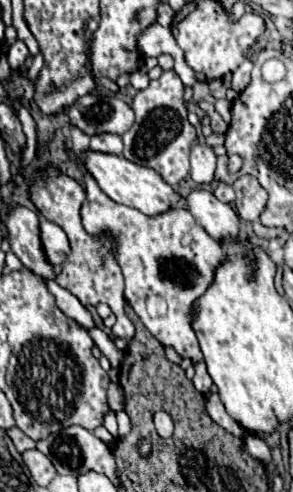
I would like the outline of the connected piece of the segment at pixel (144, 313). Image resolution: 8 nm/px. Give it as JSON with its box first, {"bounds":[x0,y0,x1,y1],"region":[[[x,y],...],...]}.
{"bounds":[80,171,224,363],"region":[[[84,171],[86,177],[86,201],[82,203],[80,209],[80,217],[82,217],[82,225],[88,233],[98,235],[100,231],[112,231],[116,235],[116,259],[118,265],[122,267],[124,279],[126,279],[126,301],[130,303],[130,307],[136,311],[136,315],[140,317],[140,321],[144,323],[144,327],[164,345],[164,347],[172,347],[176,349],[176,353],[180,353],[180,357],[190,357],[194,363],[202,359],[202,351],[198,347],[198,339],[190,327],[192,323],[192,313],[190,313],[190,305],[208,289],[208,285],[214,279],[214,271],[218,267],[218,261],[224,259],[224,251],[222,245],[212,239],[190,215],[188,209],[172,209],[166,211],[164,215],[156,215],[156,217],[148,217],[142,211],[136,211],[132,207],[120,205],[116,201],[112,201],[94,181],[94,177],[90,173]]]}

